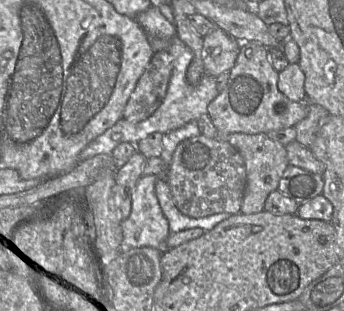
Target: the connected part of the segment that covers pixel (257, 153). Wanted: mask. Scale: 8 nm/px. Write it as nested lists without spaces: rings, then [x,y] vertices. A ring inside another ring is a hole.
[[[232,133],[228,135],[228,142],[241,154],[246,168],[247,180],[241,213],[259,213],[264,210],[268,195],[278,189],[280,179],[289,165],[286,148],[273,141],[266,133]]]

